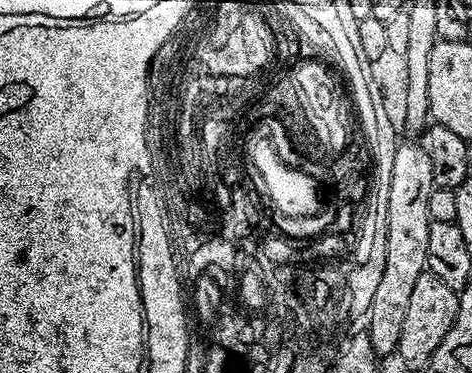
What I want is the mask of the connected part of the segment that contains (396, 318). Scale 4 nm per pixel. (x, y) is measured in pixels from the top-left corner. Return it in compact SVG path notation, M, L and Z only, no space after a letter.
M400 142L393 161L389 193L385 270L367 314L367 334L376 356L385 357L396 352L406 308L409 307L410 292L426 270L431 225L429 195L434 188L432 164L426 148L422 144Z

